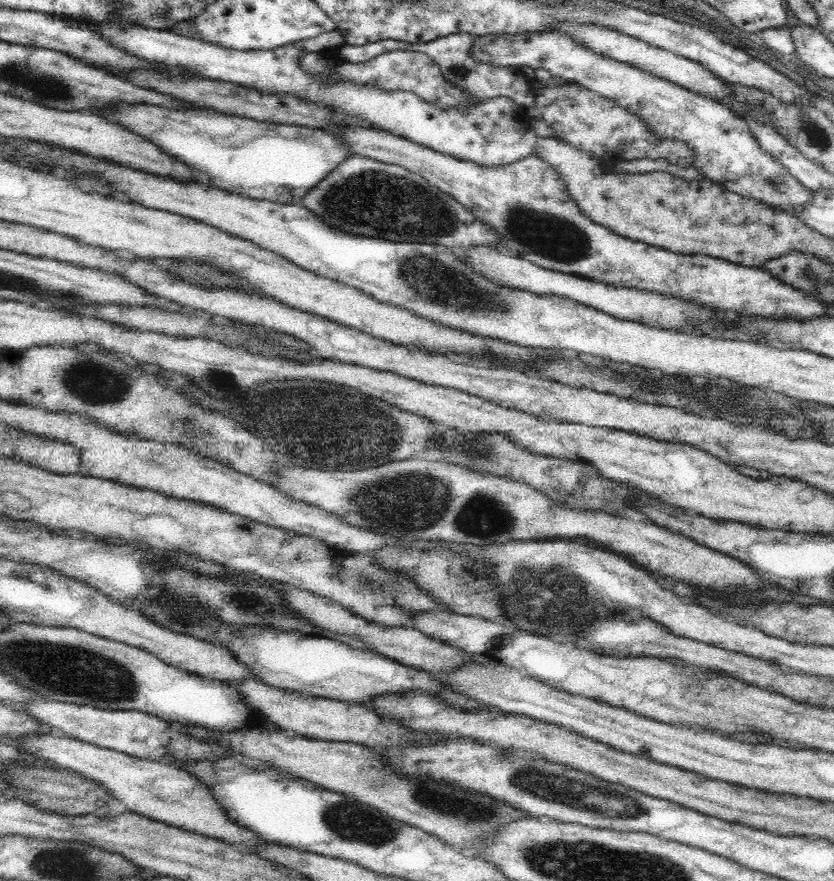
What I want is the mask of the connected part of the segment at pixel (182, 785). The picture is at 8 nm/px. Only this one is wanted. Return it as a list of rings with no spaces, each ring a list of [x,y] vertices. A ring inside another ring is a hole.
[[[32,735],[20,740],[25,752],[30,752],[45,758],[61,769],[69,769],[80,773],[83,777],[98,783],[98,785],[106,789],[106,794],[112,798],[116,798],[118,802],[126,804],[126,808],[132,813],[137,813],[167,825],[198,833],[210,838],[220,839],[227,842],[229,845],[236,845],[242,850],[256,850],[258,847],[265,845],[265,842],[255,832],[236,824],[231,818],[228,818],[227,811],[223,810],[223,806],[215,799],[212,794],[211,787],[206,782],[202,782],[187,770],[182,770],[174,764],[169,764],[164,761],[151,761],[148,759],[139,759],[115,750],[100,748],[96,745],[91,745],[65,735]]]

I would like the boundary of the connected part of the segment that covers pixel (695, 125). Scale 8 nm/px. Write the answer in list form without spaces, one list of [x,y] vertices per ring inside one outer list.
[[[555,30],[521,35],[476,36],[471,55],[480,62],[498,66],[529,66],[544,68],[557,81],[584,86],[608,98],[647,122],[654,134],[661,138],[678,138],[695,150],[693,166],[711,182],[720,183],[726,190],[771,205],[778,211],[793,214],[808,202],[810,189],[802,186],[780,163],[760,150],[758,141],[748,131],[746,120],[736,116],[730,108],[698,95],[669,80],[658,78],[626,62],[598,54],[567,34]]]

